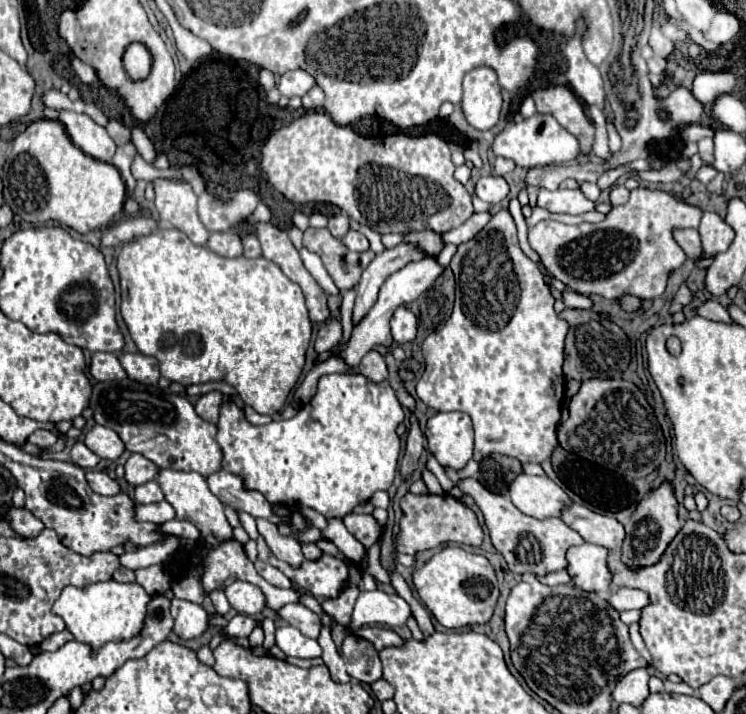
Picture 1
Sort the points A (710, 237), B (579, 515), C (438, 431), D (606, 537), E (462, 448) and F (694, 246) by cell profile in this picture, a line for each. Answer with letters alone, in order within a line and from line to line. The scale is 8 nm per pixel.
A
B D
C E
F

